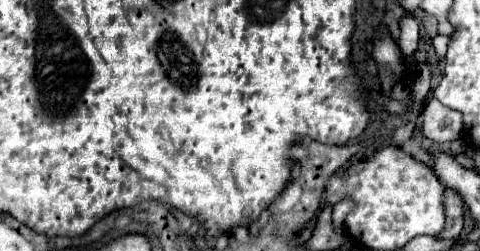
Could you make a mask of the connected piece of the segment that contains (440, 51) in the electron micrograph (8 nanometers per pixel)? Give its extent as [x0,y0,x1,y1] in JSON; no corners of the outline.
[433,31,455,59]

